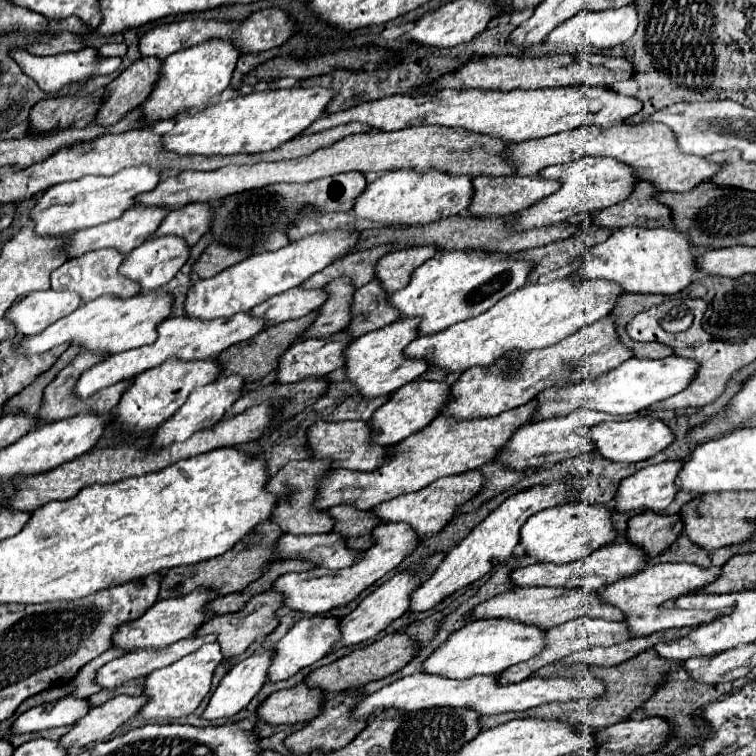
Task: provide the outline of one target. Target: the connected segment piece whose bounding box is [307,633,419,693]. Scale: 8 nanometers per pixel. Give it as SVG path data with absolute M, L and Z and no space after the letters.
M393 633L393 635L385 635L383 639L367 645L367 649L355 649L353 653L337 659L335 663L329 663L325 667L315 669L309 677L307 677L307 685L311 687L321 687L327 693L339 693L351 687L361 687L369 681L377 681L383 679L399 669L403 669L419 651L419 645L407 635L407 633Z

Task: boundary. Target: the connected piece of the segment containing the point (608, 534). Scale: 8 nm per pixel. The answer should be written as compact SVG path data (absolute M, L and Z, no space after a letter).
M567 503L551 509L543 509L531 515L521 527L521 543L529 557L543 563L571 563L595 549L611 543L617 531L611 521L611 511L593 503Z

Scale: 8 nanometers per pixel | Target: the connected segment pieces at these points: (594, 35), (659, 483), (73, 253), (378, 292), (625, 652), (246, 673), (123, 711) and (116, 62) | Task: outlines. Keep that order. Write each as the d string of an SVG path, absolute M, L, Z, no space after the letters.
M629 3L621 9L605 9L605 11L581 11L575 17L571 17L569 21L561 23L559 27L555 27L547 41L553 45L561 45L561 43L581 43L585 39L585 45L597 51L603 49L611 49L617 47L621 43L625 43L637 29L637 11L635 11L635 3Z
M669 459L637 471L635 475L621 481L615 495L619 511L651 509L665 511L677 495L677 473L681 471L681 459Z
M137 205L137 207L129 209L129 211L125 211L121 219L107 221L107 223L101 223L101 225L71 233L71 239L65 245L65 249L67 249L69 257L79 257L79 255L83 255L87 251L95 251L95 249L103 249L103 247L115 247L117 251L127 255L129 251L133 251L135 247L145 243L157 231L157 227L161 225L161 221L165 219L167 213L169 213L169 209L165 209L165 207L143 207L143 205Z
M377 279L355 291L355 299L351 305L353 319L347 327L351 337L361 337L363 333L381 329L399 319L397 309L393 309L393 305L385 305L385 297L387 293Z
M661 633L655 635L647 635L647 637L635 637L629 639L625 643L619 645L611 645L611 647L593 647L593 649L585 649L579 653L573 653L569 657L565 657L565 663L589 663L589 665L601 665L601 667L611 667L611 665L619 665L629 661L629 657L635 657L637 653L651 649L653 645L657 645L661 641Z
M265 651L263 655L253 655L241 663L237 663L215 689L209 705L205 707L201 719L215 721L237 715L241 709L249 705L249 701L259 693L265 683L265 675L269 669L269 661L273 651Z
M117 695L101 707L91 707L91 711L83 719L79 719L67 735L61 737L61 745L65 749L81 749L89 743L107 739L119 725L135 717L141 711L141 705L145 705L145 701L149 701L145 695Z
M93 47L81 49L77 53L61 53L61 55L51 55L51 57L37 57L37 55L31 55L31 53L23 51L23 49L13 49L13 59L17 61L17 65L21 65L21 69L25 69L25 73L29 73L29 77L45 93L55 93L55 91L59 91L67 83L85 81L85 79L95 77L95 75L109 75L109 73L117 71L117 67L121 65L121 57L101 59Z

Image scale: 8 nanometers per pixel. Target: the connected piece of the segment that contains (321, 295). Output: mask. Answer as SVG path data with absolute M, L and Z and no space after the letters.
M299 285L259 303L251 311L251 315L267 317L269 325L277 325L289 319L299 319L319 309L323 303L325 303L325 289L305 289Z

